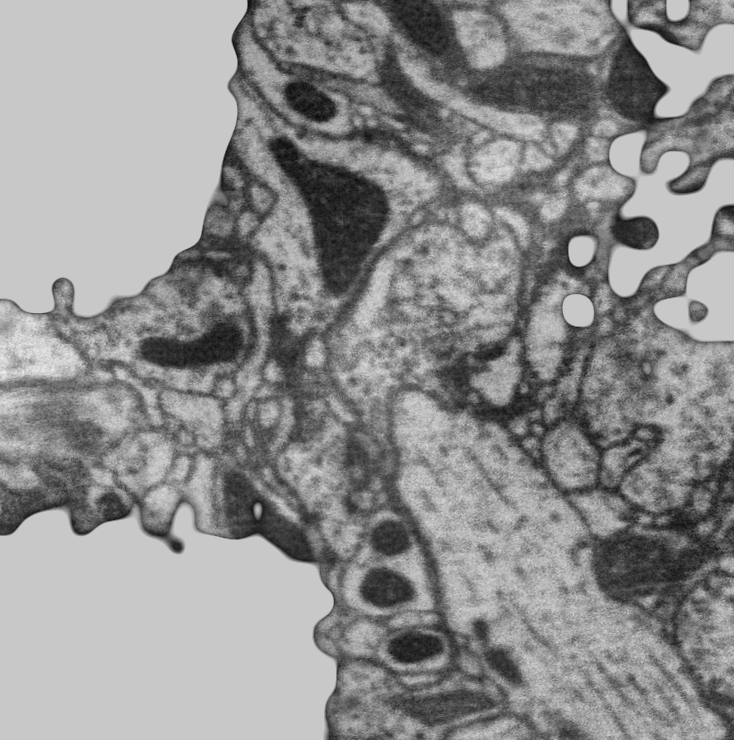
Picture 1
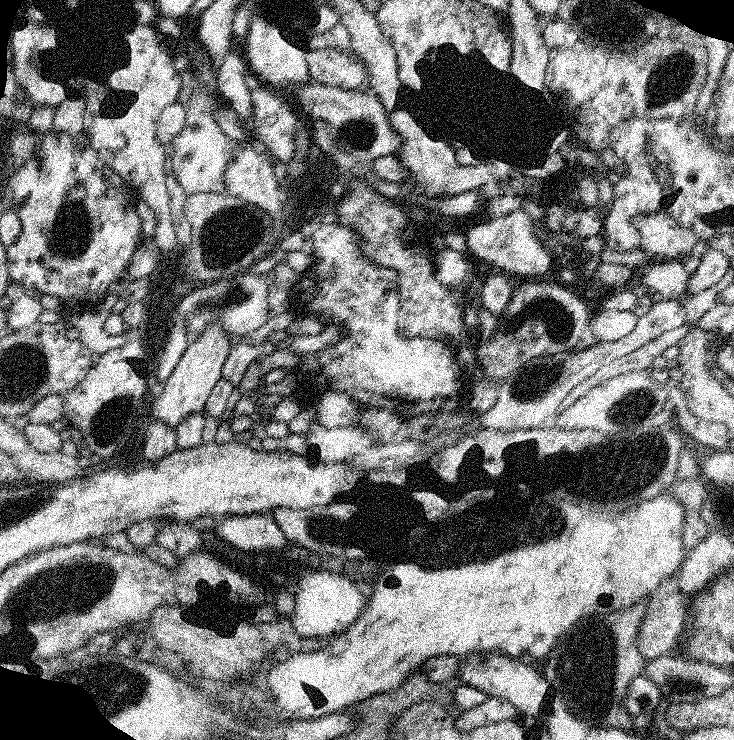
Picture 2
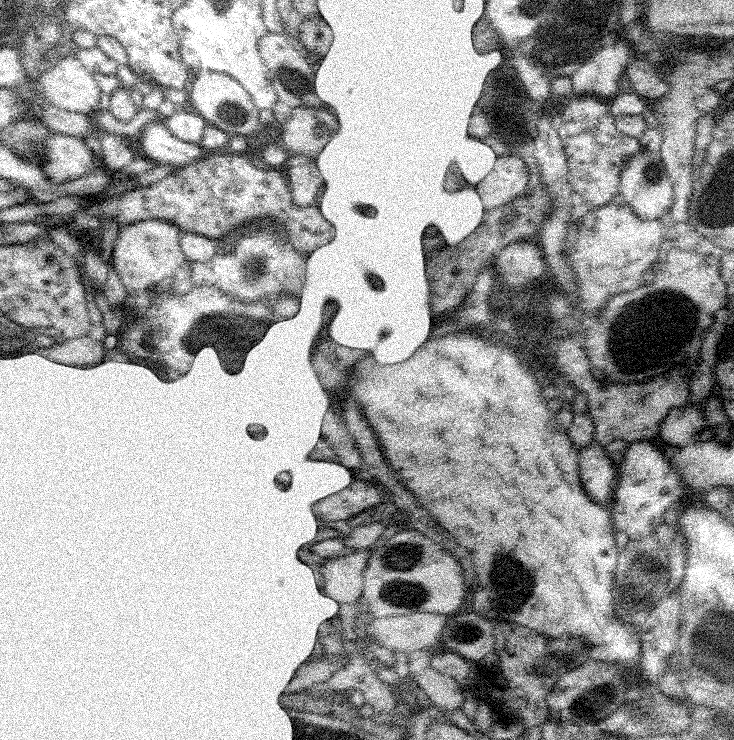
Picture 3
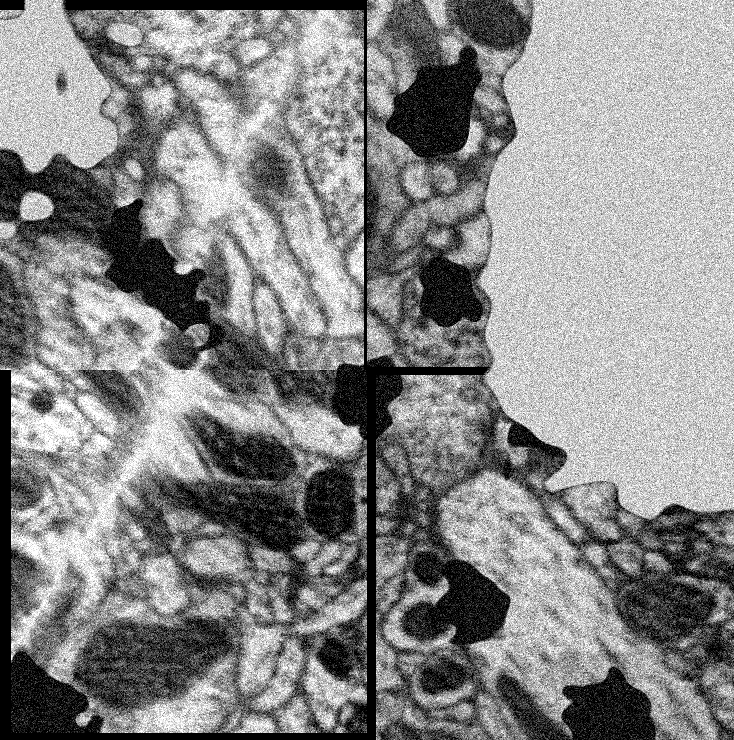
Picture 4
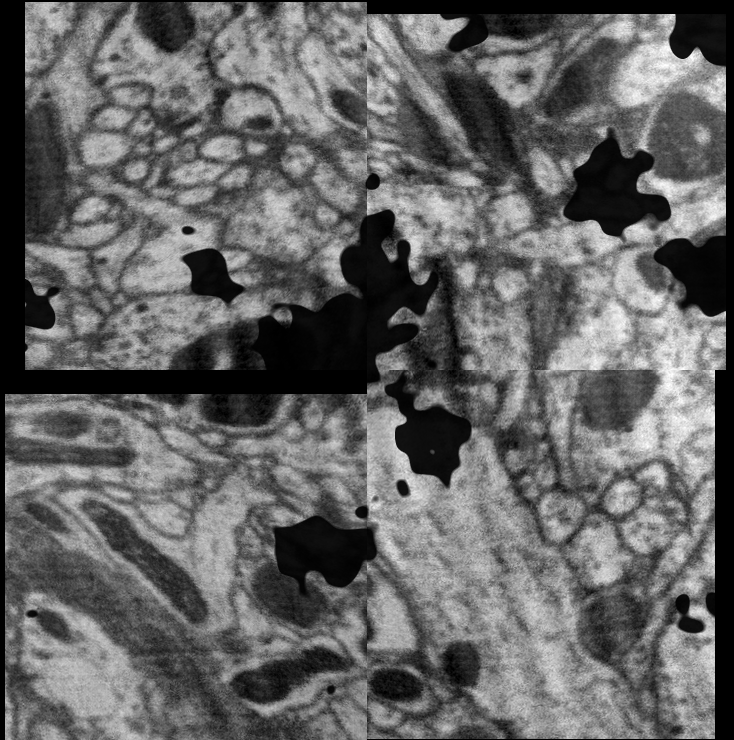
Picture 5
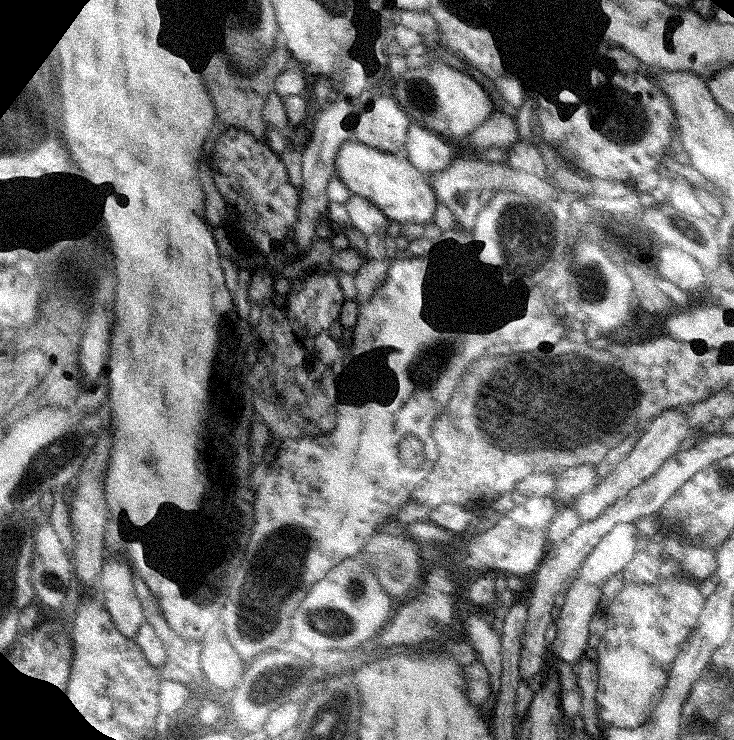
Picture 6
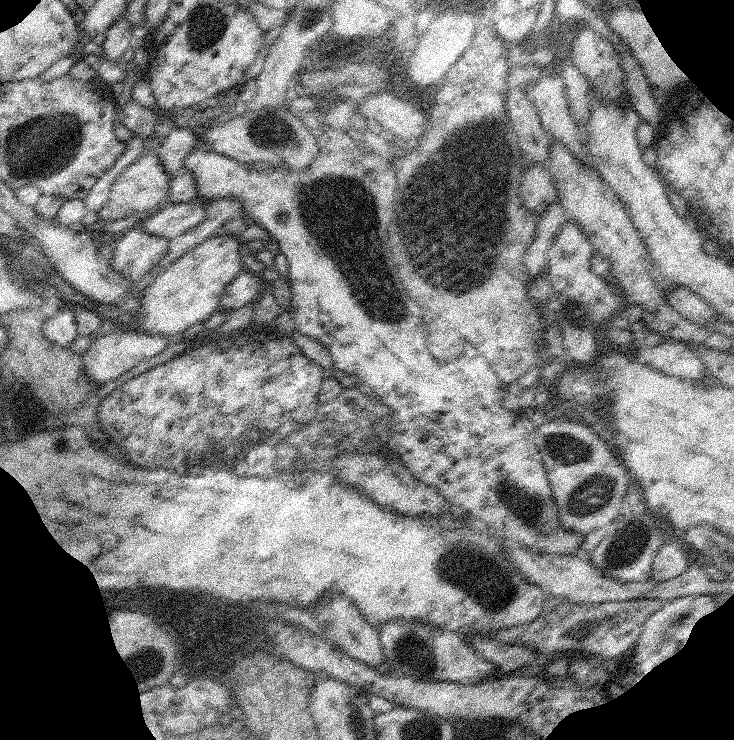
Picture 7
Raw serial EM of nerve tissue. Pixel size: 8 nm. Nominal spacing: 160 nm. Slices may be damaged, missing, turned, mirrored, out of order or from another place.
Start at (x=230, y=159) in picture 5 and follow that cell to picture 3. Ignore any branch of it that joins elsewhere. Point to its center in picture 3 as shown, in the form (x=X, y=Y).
(x=189, y=127)

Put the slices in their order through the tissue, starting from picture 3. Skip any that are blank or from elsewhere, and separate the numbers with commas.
3, 5, 1, 4, 7, 6, 2

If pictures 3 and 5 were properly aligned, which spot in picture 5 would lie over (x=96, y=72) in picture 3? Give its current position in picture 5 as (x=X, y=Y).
(x=109, y=125)

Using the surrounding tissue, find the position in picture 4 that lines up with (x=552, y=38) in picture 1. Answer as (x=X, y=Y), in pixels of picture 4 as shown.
(x=256, y=463)

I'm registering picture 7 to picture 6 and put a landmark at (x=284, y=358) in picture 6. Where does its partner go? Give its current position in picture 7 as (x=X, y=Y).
(x=322, y=424)

